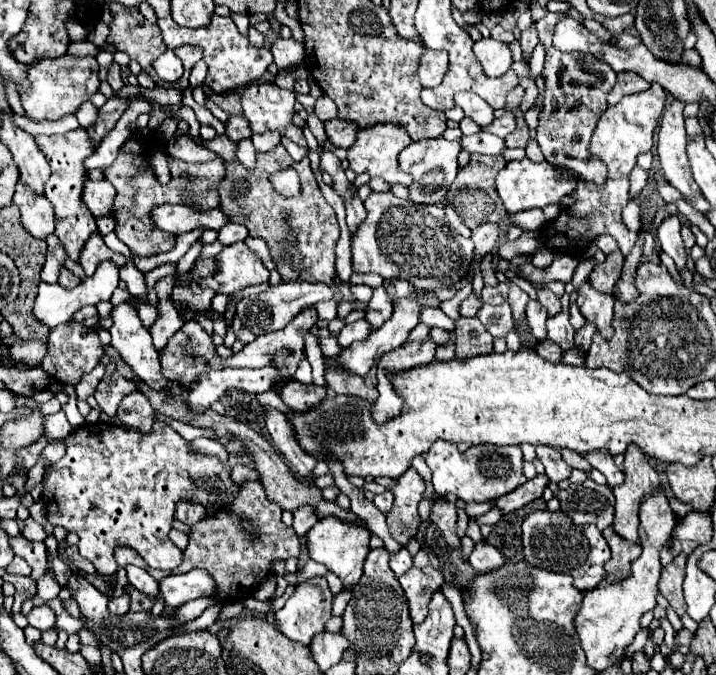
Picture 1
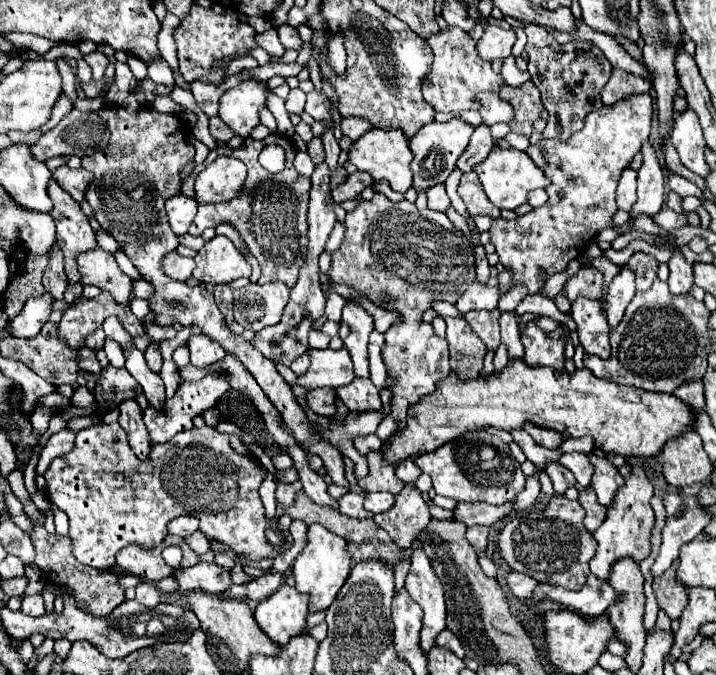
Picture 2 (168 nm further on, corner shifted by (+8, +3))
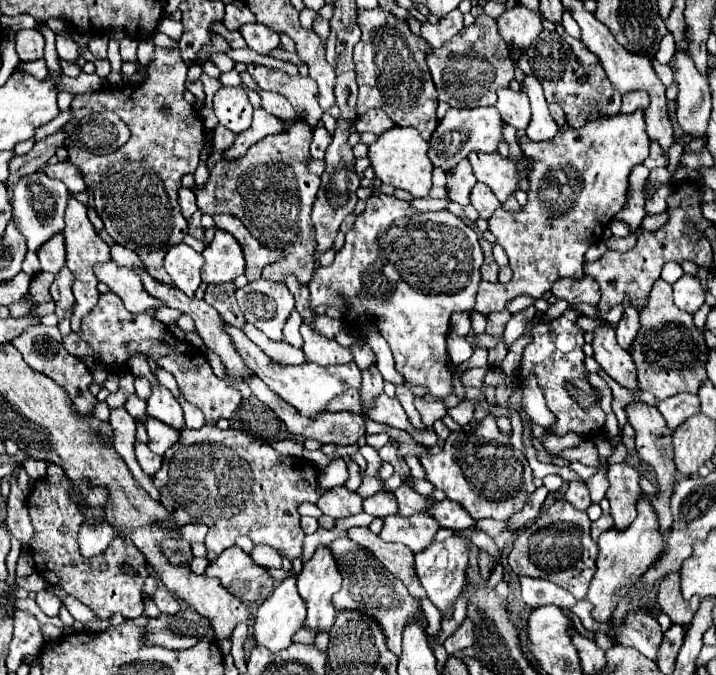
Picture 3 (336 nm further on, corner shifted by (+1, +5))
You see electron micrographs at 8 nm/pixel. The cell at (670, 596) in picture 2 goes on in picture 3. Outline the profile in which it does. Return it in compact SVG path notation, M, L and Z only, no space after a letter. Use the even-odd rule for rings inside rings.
M673 572L673 574L667 574L665 580L661 582L659 594L657 594L657 604L659 604L661 612L671 618L673 624L689 626L689 622L693 620L693 616L699 608L699 598L685 600L679 590L679 574Z

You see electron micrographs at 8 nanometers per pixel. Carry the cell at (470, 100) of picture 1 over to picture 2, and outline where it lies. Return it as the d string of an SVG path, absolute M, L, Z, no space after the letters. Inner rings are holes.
M484 92L482 96L478 96L478 102L480 102L480 116L484 120L484 124L492 126L496 122L510 122L514 112L512 112L512 106L508 102L504 102L498 94L488 94Z

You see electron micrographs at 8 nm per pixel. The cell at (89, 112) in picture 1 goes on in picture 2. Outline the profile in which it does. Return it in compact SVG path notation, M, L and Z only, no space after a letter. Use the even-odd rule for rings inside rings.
M56 60L56 64L58 64L58 70L62 74L64 94L70 98L70 102L76 102L78 94L76 94L76 86L74 86L74 72L72 72L72 68L64 60Z

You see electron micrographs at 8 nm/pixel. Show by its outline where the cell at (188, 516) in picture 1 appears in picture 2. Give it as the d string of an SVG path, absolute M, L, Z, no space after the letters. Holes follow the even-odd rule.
M180 516L180 518L174 518L170 524L168 524L168 532L170 534L176 534L176 536L190 536L192 532L198 530L198 520L194 520L192 516Z

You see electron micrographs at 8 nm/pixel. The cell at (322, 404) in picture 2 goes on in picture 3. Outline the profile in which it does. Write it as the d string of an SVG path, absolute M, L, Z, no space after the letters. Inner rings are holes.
M347 390L345 394L341 394L339 398L333 398L327 404L329 412L341 412L341 410L349 410L349 412L359 412L361 414L361 398L359 398L359 390Z

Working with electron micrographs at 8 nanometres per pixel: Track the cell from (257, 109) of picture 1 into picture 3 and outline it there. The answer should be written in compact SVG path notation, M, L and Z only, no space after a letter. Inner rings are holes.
M221 86L213 98L213 110L221 126L239 134L251 126L253 106L241 86L225 88Z

